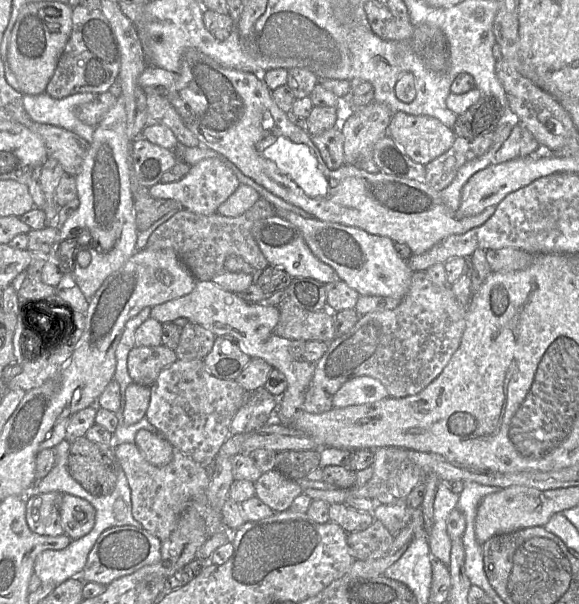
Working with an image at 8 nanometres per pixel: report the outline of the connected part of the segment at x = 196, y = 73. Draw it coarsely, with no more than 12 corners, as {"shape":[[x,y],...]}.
{"shape":[[183,53],[201,146],[321,221],[417,255],[483,225],[423,182],[330,170],[262,75]]}

